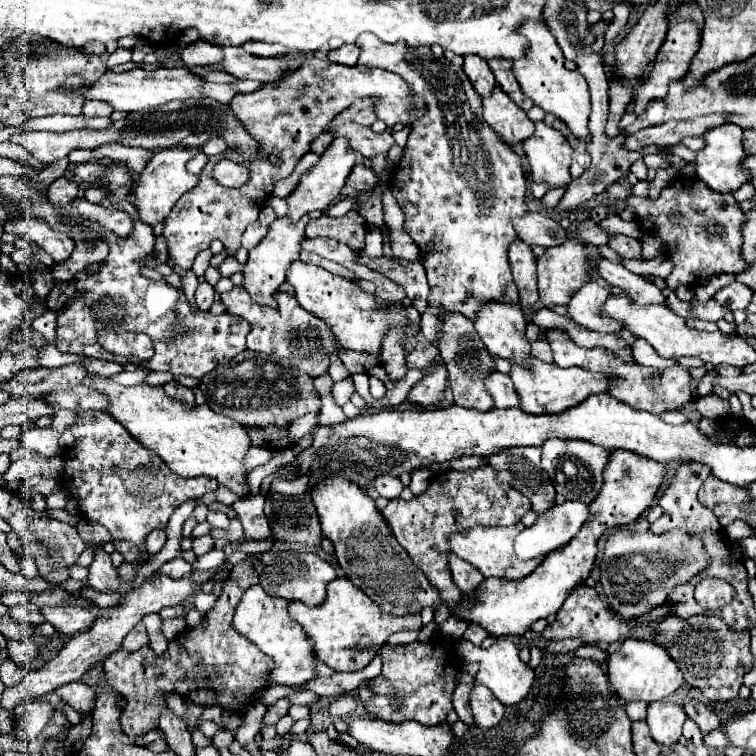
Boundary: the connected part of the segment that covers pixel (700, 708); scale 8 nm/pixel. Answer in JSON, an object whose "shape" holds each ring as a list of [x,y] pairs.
{"shape":[[[690,701],[684,705],[684,711],[686,715],[700,727],[702,735],[708,735],[712,731],[718,731],[722,729],[722,723],[720,719],[716,717],[716,713],[712,709],[708,709],[708,705],[704,703],[698,703],[698,701]]]}

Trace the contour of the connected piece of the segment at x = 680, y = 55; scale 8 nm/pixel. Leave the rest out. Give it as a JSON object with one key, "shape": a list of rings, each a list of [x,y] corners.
{"shape":[[[678,21],[678,23],[674,23],[674,25],[670,27],[670,31],[668,31],[668,35],[666,35],[666,41],[664,41],[664,45],[660,47],[658,57],[656,57],[656,61],[652,63],[652,67],[650,67],[650,71],[648,71],[648,75],[646,75],[646,79],[644,79],[644,83],[638,85],[636,91],[634,91],[634,115],[644,113],[648,101],[666,97],[666,93],[668,93],[668,83],[670,83],[670,81],[680,81],[680,79],[688,73],[690,61],[692,61],[692,57],[694,57],[696,51],[698,51],[698,45],[700,45],[700,31],[698,31],[696,23],[692,23],[692,21]]]}

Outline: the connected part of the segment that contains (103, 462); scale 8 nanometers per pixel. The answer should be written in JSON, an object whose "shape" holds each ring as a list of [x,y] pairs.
{"shape":[[[80,411],[76,425],[70,427],[76,437],[66,455],[66,475],[62,487],[80,501],[86,519],[104,525],[114,539],[124,539],[144,549],[144,539],[154,529],[164,529],[174,509],[186,501],[214,491],[218,481],[208,477],[182,479],[150,449],[144,449],[114,417],[104,411]]]}

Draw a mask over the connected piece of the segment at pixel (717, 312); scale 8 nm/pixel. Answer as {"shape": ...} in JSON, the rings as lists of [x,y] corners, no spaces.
{"shape":[[[692,299],[692,317],[696,319],[706,319],[706,321],[718,321],[726,315],[728,309],[724,309],[722,305],[718,305],[716,299],[710,299],[708,303],[698,303],[696,299]]]}

